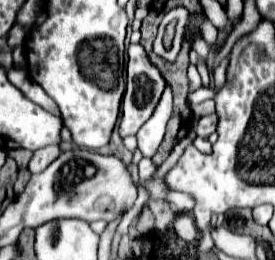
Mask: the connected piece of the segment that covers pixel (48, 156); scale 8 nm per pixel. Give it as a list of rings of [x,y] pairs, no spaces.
[[[47,145],[43,149],[37,149],[29,161],[29,171],[41,173],[51,161],[55,161],[55,157],[59,157],[59,153],[61,153],[59,145]]]

